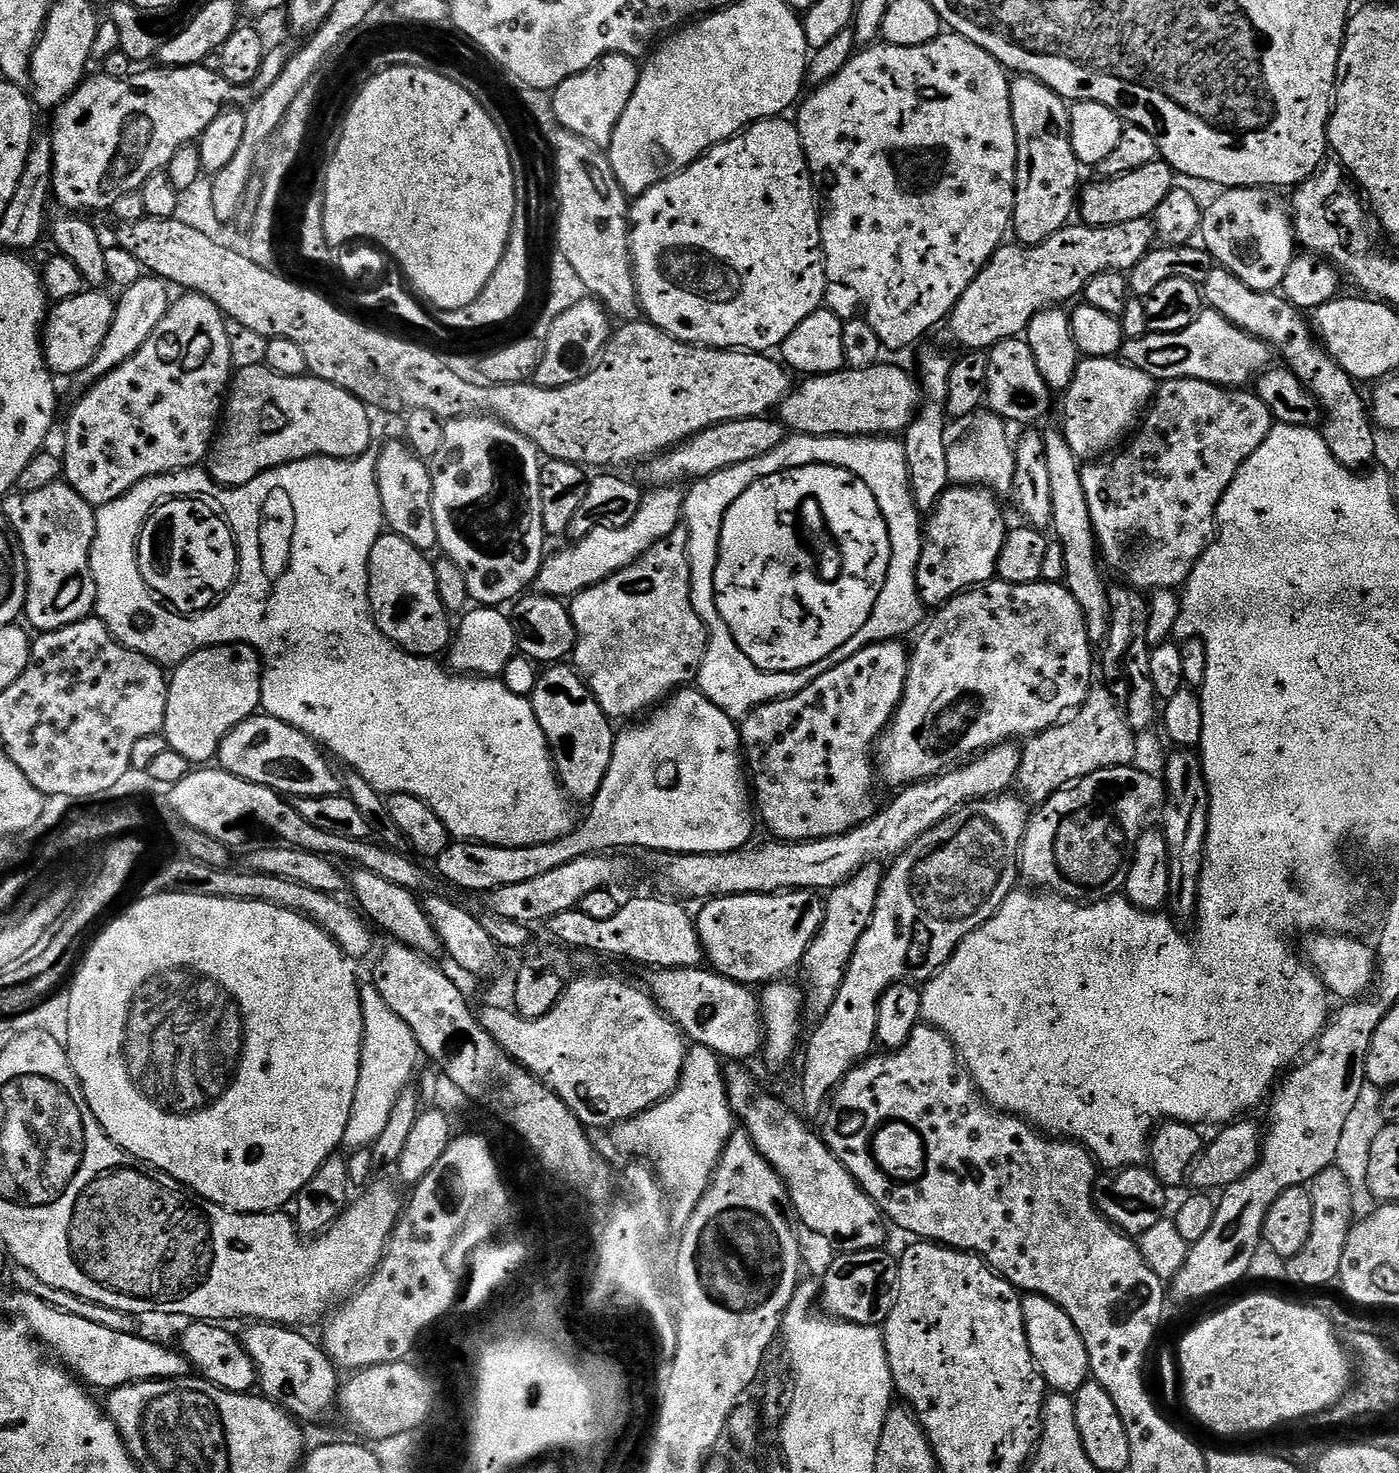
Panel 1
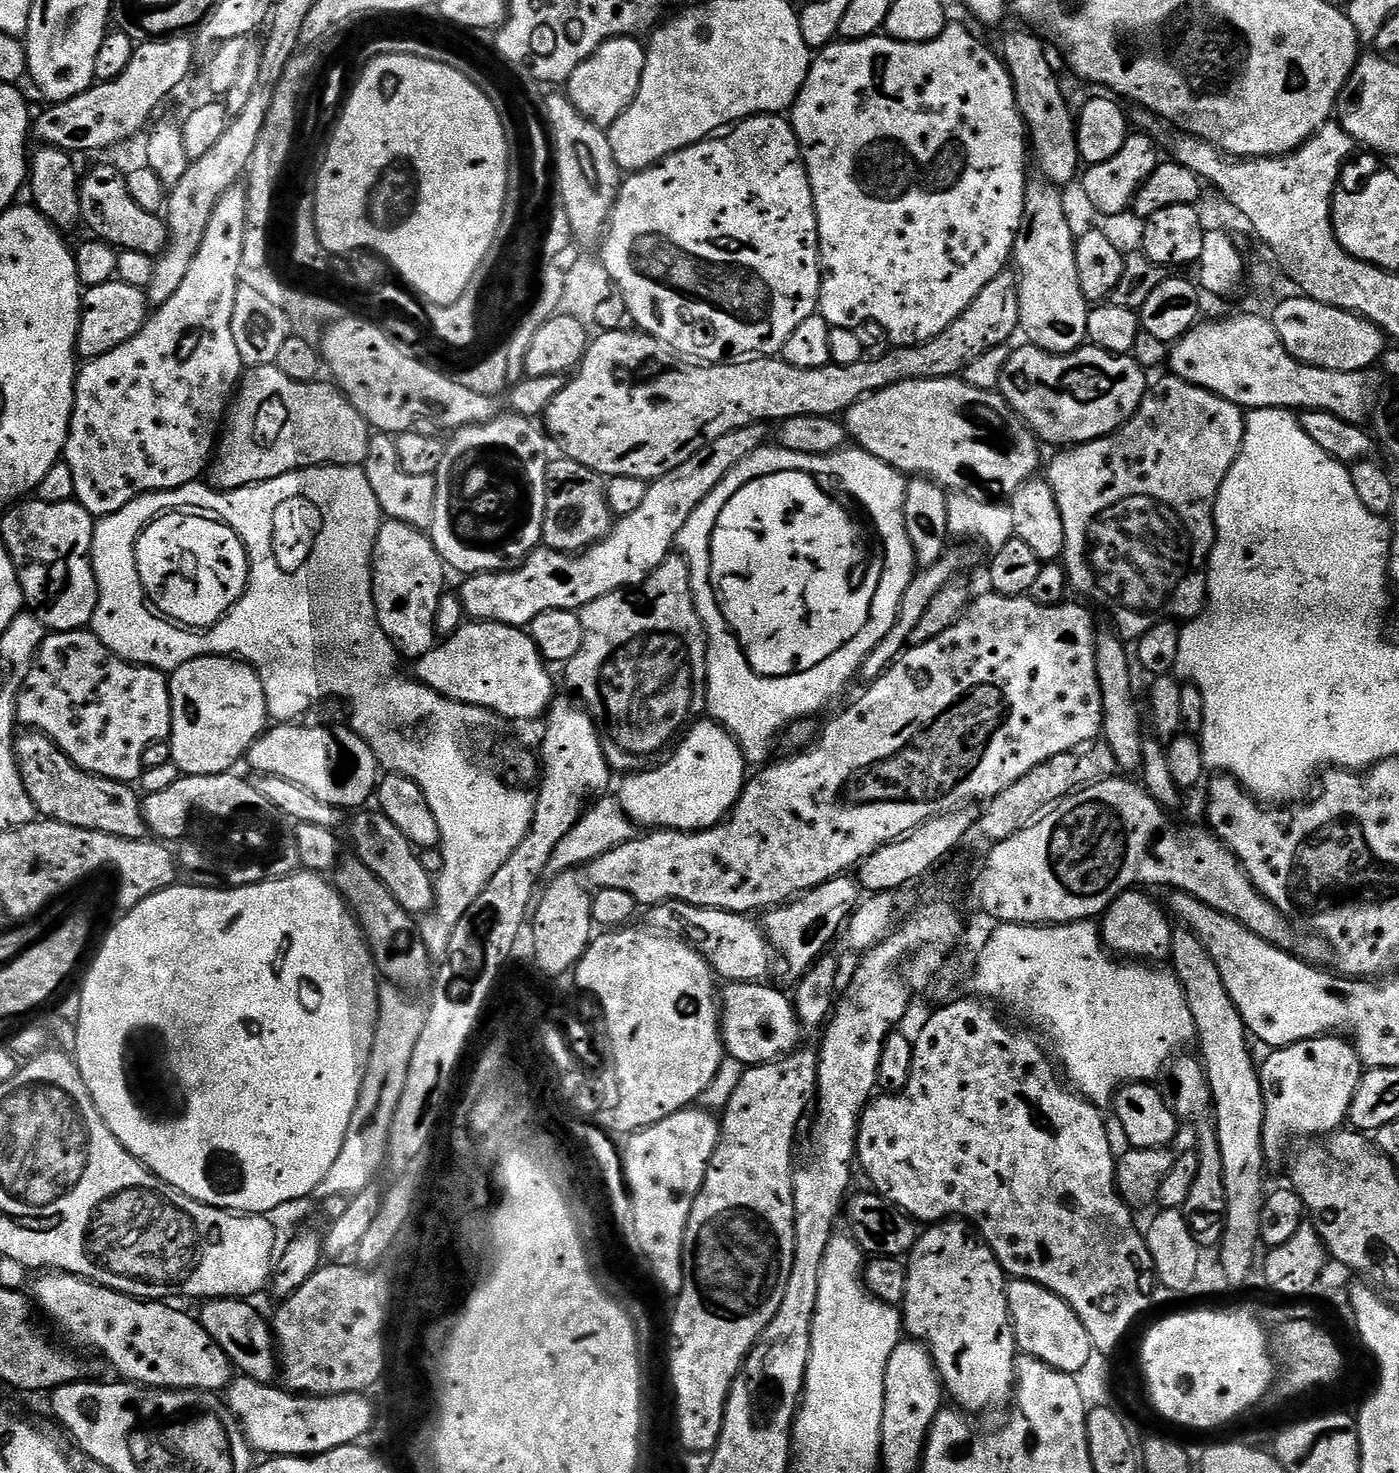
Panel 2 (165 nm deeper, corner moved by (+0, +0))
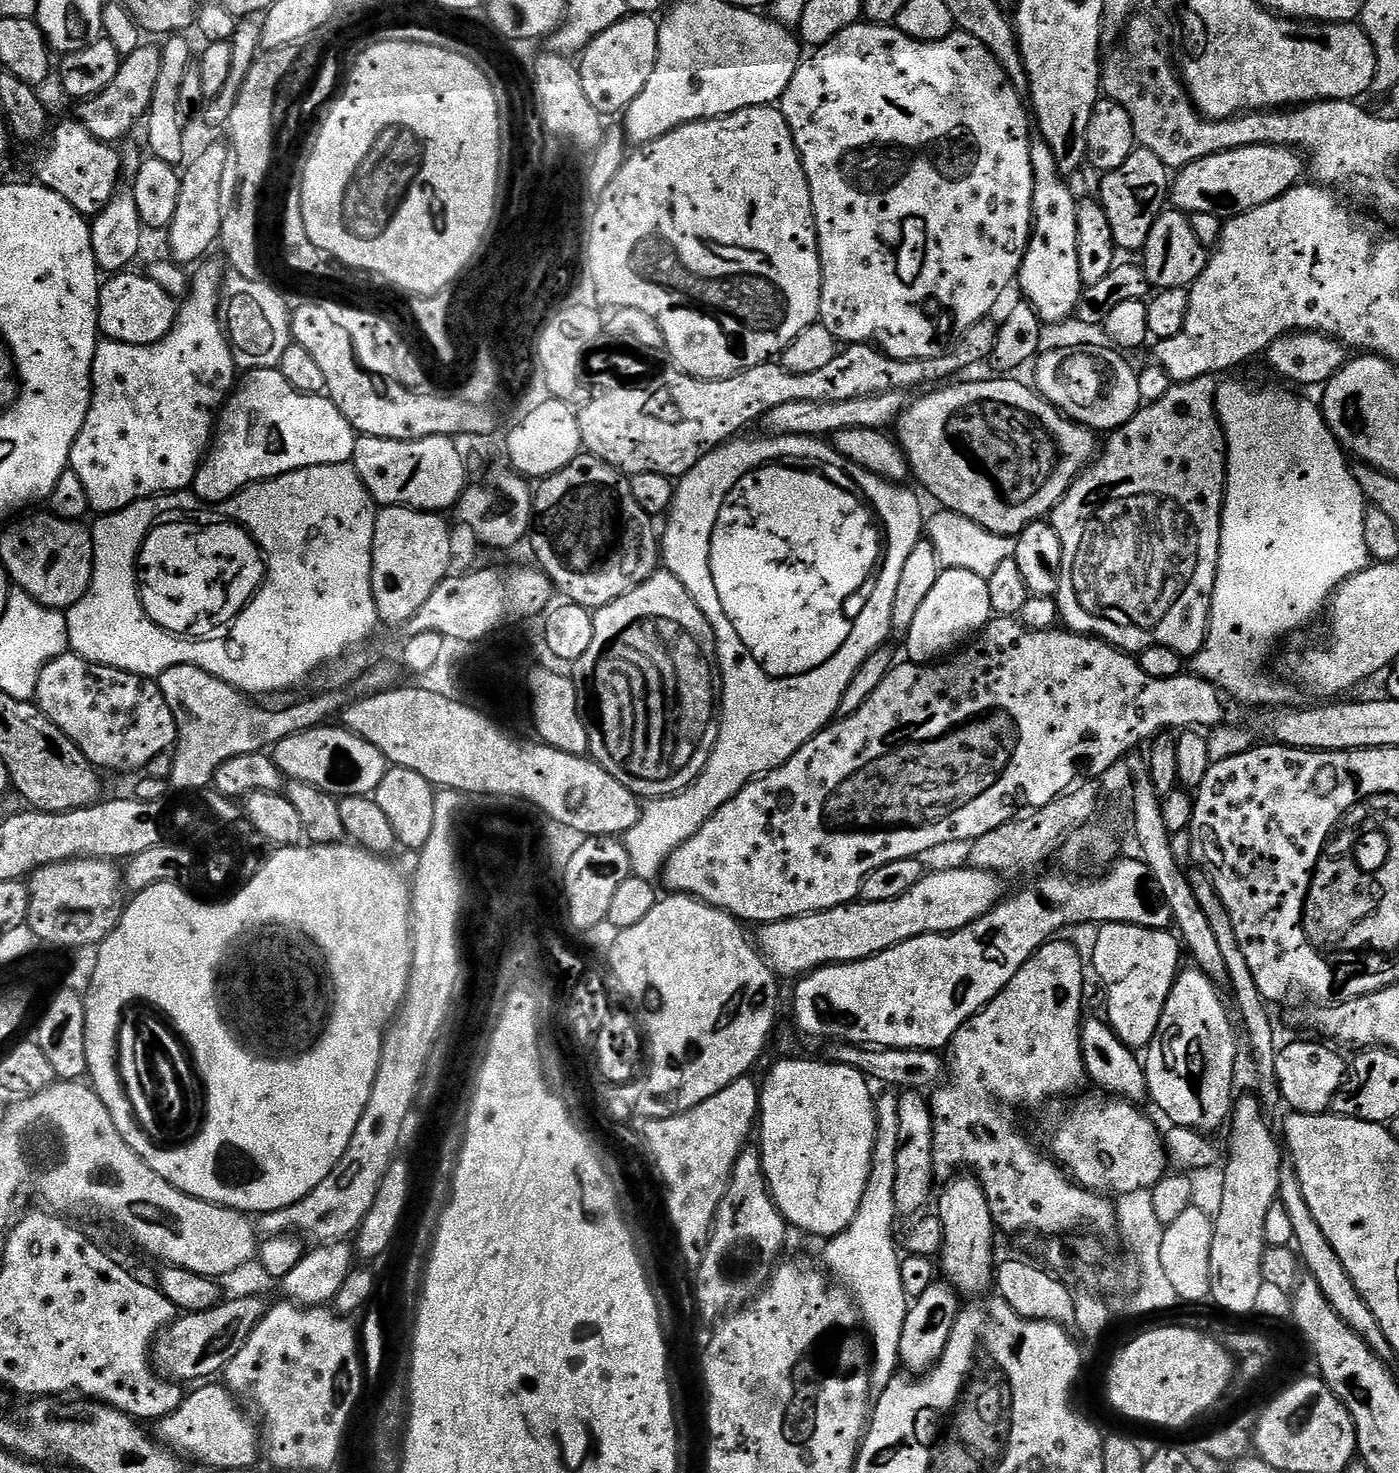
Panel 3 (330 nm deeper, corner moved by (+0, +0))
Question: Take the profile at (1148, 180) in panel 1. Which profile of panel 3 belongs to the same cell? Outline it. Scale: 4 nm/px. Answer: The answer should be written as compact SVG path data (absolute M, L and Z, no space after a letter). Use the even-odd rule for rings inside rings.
M1255 144L1210 154L1179 169L1170 184L1170 204L1185 214L1214 214L1221 218L1241 216L1301 183L1306 160L1297 149L1284 144Z

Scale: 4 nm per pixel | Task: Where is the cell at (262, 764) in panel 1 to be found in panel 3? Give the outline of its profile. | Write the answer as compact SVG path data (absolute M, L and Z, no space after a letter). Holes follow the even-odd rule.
M325 726L322 728L308 728L305 732L294 734L282 742L278 742L271 749L270 755L276 761L288 780L301 780L310 786L318 786L318 790L329 792L330 795L343 798L345 796L372 796L376 791L378 782L382 782L384 773L390 765L379 750L361 736L355 736L343 726Z

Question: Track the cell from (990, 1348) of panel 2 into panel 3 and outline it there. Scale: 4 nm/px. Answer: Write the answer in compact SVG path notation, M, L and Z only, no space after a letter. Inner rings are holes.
M960 1174L945 1184L948 1185L940 1196L940 1209L938 1209L944 1231L944 1244L938 1255L938 1268L943 1279L961 1297L976 1298L987 1293L994 1284L992 1239L998 1236L998 1229L996 1223L992 1221L986 1194L975 1176Z

